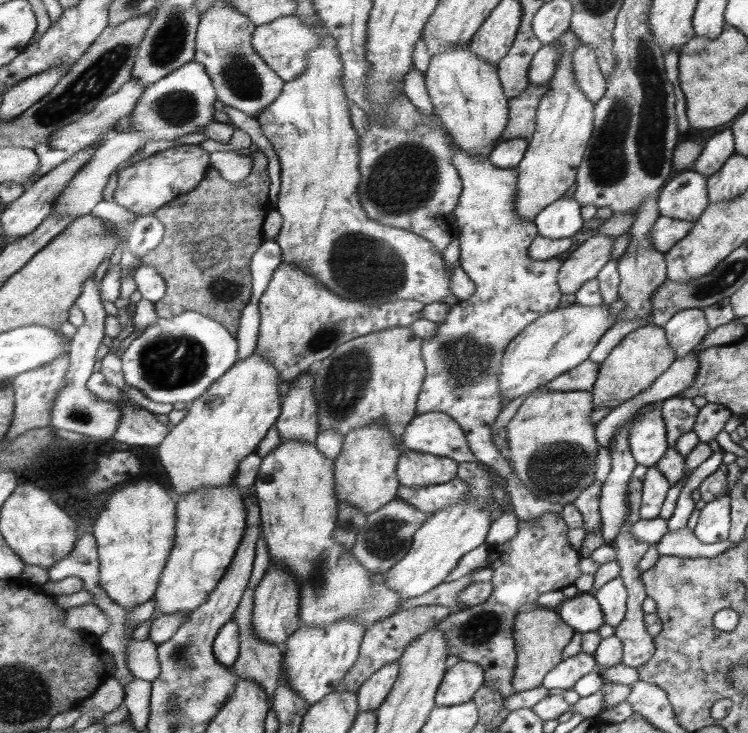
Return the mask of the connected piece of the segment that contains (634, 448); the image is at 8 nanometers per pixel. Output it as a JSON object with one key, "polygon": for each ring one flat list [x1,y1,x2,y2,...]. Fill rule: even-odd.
{"polygon":[[661,408,633,420,628,442,637,464,655,466,669,447]]}

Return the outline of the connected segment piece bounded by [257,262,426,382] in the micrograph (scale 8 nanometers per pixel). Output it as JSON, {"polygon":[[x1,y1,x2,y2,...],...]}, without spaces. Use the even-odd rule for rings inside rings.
{"polygon":[[283,262,274,273,274,279,261,300,263,323,257,352,267,356,280,371,284,381,294,381,301,374,311,370,314,363,326,360,335,354,337,348,354,339,397,326,411,326,422,319,426,303,418,300,397,300,386,304,366,304,348,300,336,294,328,285,318,281,295,262]]}

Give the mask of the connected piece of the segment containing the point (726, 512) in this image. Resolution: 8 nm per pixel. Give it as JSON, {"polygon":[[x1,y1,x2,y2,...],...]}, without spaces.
{"polygon":[[730,497,701,504,700,519,693,533,703,544,714,544,729,538,731,528]]}

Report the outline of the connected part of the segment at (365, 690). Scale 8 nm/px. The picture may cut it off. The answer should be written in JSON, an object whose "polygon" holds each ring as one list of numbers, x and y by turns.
{"polygon":[[393,662,379,670,359,690,360,712,379,710,388,700,401,673,401,664]]}

